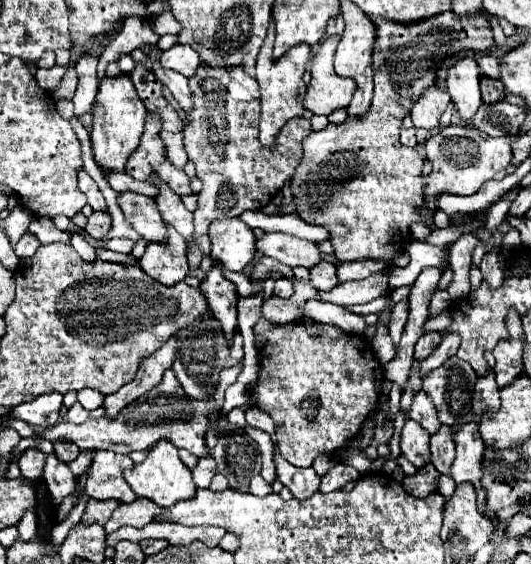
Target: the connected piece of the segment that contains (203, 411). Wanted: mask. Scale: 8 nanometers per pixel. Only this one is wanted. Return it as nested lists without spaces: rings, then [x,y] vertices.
[[[167,371],[163,375],[163,381],[155,389],[151,389],[151,393],[145,393],[143,397],[135,399],[131,405],[125,405],[115,419],[103,415],[99,419],[89,419],[81,425],[59,423],[59,425],[53,425],[51,429],[45,429],[41,435],[49,439],[51,443],[59,439],[67,439],[67,441],[73,441],[79,449],[91,449],[91,451],[109,449],[115,453],[149,449],[155,441],[159,441],[159,437],[167,437],[175,447],[187,449],[189,453],[195,453],[197,457],[207,457],[209,449],[205,443],[205,433],[209,427],[209,417],[211,413],[217,411],[217,405],[224,404],[225,390],[233,384],[235,375],[231,379],[225,379],[221,377],[220,372],[219,378],[215,393],[209,399],[201,401],[201,399],[189,397],[183,391],[177,377],[173,375],[173,371]]]

